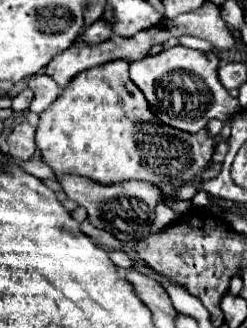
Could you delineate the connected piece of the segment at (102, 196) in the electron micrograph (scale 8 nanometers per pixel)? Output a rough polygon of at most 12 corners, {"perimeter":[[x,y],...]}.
{"perimeter":[[59,175],[89,221],[133,247],[163,191],[151,183],[99,185]]}

